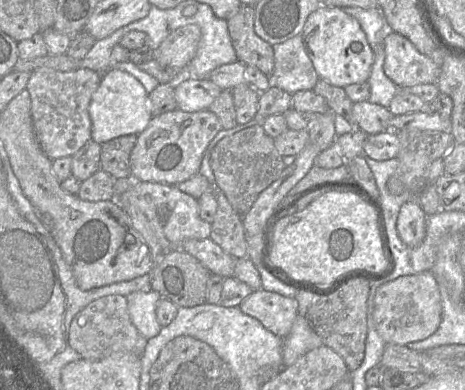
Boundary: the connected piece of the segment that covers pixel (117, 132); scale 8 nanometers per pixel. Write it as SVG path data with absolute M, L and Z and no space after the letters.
M115 67L102 73L100 84L91 98L89 114L91 140L100 144L127 134L138 135L146 129L153 117L148 93L143 85L128 72Z

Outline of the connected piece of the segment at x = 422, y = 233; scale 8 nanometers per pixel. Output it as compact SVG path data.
M417 201L402 204L397 231L401 240L409 247L418 247L426 236L426 213Z

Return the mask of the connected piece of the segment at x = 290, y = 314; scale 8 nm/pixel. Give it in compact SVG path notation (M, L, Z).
M258 289L251 292L240 304L243 313L258 321L280 338L288 336L297 316L295 298Z

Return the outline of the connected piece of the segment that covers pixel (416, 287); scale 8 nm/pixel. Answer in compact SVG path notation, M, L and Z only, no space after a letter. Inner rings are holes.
M428 270L401 276L380 286L374 298L373 319L378 334L389 344L407 345L434 334L442 320L442 299L433 273Z

